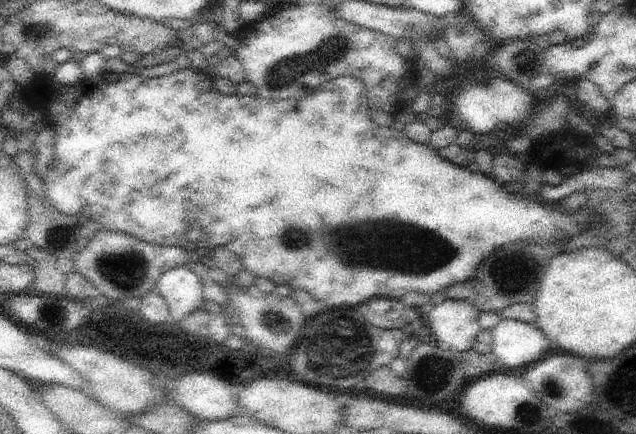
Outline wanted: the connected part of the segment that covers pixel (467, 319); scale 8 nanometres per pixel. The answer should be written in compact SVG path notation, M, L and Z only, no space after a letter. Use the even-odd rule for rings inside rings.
M445 300L439 306L433 306L433 310L425 316L425 322L431 330L431 336L439 344L463 354L473 348L477 336L481 334L477 316L479 310L475 310L471 302Z

